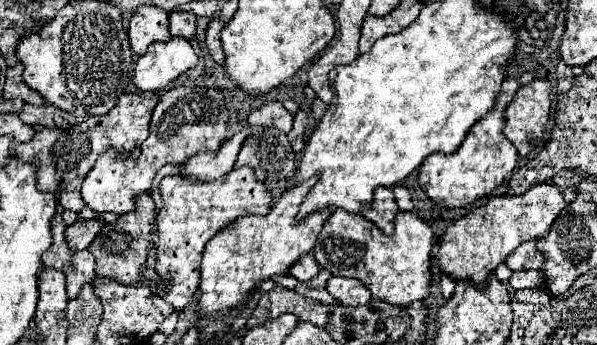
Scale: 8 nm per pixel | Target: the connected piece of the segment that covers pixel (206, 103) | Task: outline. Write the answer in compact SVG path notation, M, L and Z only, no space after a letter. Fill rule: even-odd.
M172 87L160 95L160 101L152 113L150 135L142 143L142 155L138 159L124 157L116 159L114 153L104 153L98 157L92 171L84 177L82 199L94 211L114 211L128 213L134 209L134 199L140 193L150 191L156 171L166 163L182 163L192 155L202 151L220 149L226 139L228 107L224 95L216 89L214 99L208 97L208 91L202 87Z

